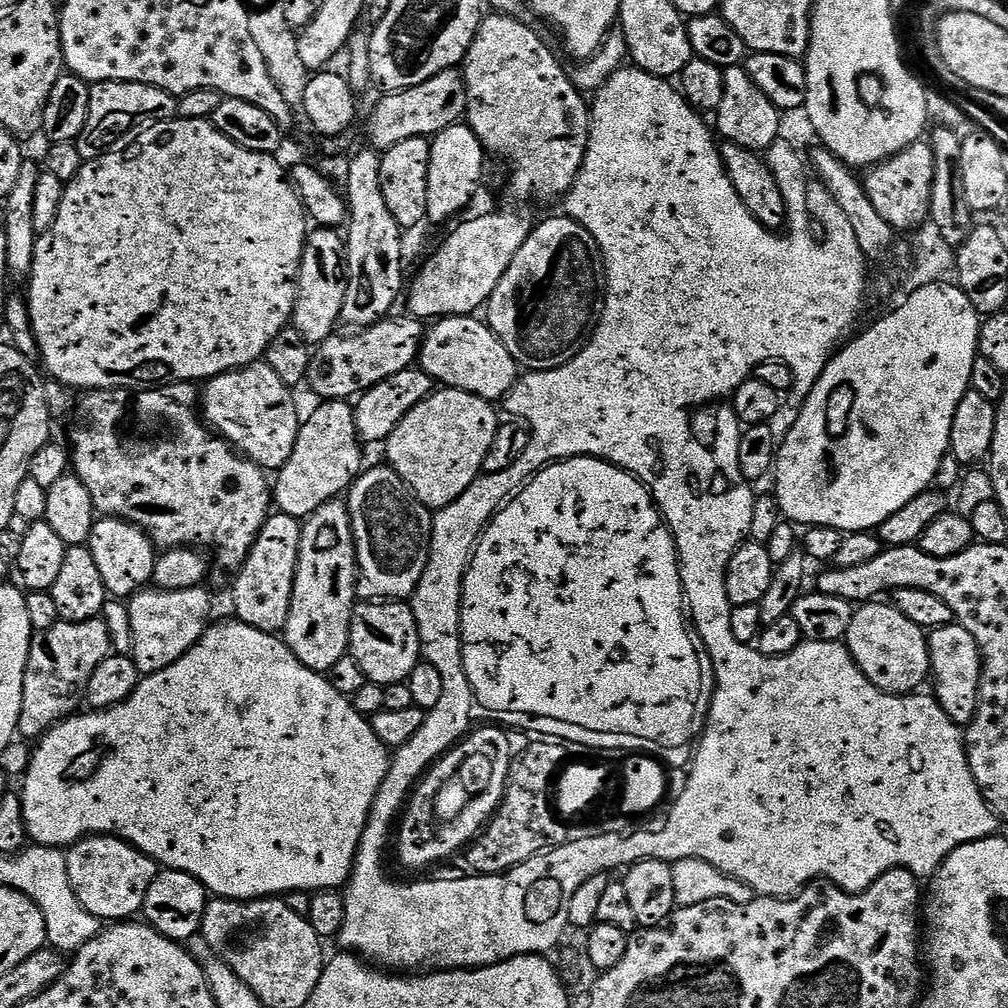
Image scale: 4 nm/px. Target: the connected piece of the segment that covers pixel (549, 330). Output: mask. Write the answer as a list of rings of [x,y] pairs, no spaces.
[[[567,214],[535,225],[486,305],[486,323],[521,369],[554,370],[588,345],[604,309],[604,259],[598,242]]]

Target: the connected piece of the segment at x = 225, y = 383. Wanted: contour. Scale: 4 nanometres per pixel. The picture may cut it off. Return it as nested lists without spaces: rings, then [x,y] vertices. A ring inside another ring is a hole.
[[[259,360],[244,368],[224,372],[207,381],[205,388],[200,398],[205,421],[241,455],[263,468],[270,468],[270,466],[279,468],[289,461],[294,452],[294,446],[297,445],[302,414],[300,416],[298,412],[298,406],[292,394],[293,389],[282,382],[282,378],[279,378],[278,374],[270,368],[267,361]]]

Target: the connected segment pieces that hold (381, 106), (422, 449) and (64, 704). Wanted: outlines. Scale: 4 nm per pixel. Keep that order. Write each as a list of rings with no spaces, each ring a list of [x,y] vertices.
[[[459,67],[447,68],[434,74],[434,78],[422,82],[422,86],[384,94],[368,120],[368,136],[372,139],[369,140],[371,147],[387,150],[398,146],[398,142],[406,142],[406,138],[419,136],[431,138],[437,132],[446,130],[451,124],[461,123],[467,111],[464,73]]]
[[[441,387],[433,391],[427,400],[418,402],[410,414],[406,414],[398,422],[398,426],[391,432],[386,441],[388,448],[387,463],[406,482],[417,500],[420,500],[429,510],[439,510],[450,506],[476,481],[477,476],[483,473],[483,463],[486,454],[494,442],[498,419],[496,412],[489,401],[478,398],[469,392],[457,388]]]
[[[102,618],[86,622],[61,620],[50,626],[50,630],[35,633],[26,662],[19,735],[31,742],[39,741],[69,716],[77,715],[88,695],[90,677],[113,652],[110,630],[106,630],[106,622]]]

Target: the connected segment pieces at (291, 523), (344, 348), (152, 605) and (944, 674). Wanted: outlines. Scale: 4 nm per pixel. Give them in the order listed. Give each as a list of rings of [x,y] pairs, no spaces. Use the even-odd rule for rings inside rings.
[[[277,511],[269,515],[246,562],[234,576],[236,585],[232,588],[232,604],[236,607],[235,619],[263,632],[283,633],[286,618],[290,614],[290,602],[300,553],[301,527],[301,521],[297,517],[287,516],[285,512]]]
[[[411,314],[396,315],[389,315],[377,324],[348,334],[352,336],[334,334],[326,342],[319,344],[312,353],[307,387],[312,387],[324,402],[351,401],[378,386],[378,382],[386,382],[386,378],[394,378],[394,374],[402,374],[402,370],[413,367],[420,359],[426,324]]]
[[[207,587],[190,590],[141,590],[127,601],[130,626],[134,629],[131,658],[144,676],[166,670],[182,658],[202,638],[212,616],[212,596]],[[212,616],[212,617],[211,617]]]
[[[955,622],[931,629],[927,633],[928,638],[928,663],[930,676],[936,679],[934,695],[942,710],[956,724],[967,726],[971,724],[978,698],[980,697],[980,647],[978,642],[961,624]]]

